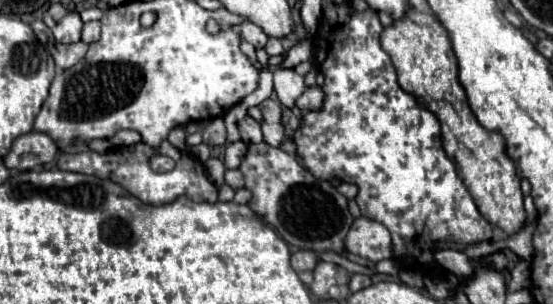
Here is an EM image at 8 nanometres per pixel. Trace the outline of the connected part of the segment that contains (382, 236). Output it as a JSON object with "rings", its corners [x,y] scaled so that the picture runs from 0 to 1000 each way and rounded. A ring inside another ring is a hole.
{"rings":[[[660,714],[642,720],[635,760],[624,780],[624,806],[631,832],[660,845],[678,865],[711,852],[707,766],[685,727],[671,727]]]}

